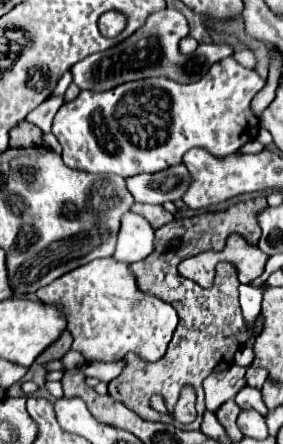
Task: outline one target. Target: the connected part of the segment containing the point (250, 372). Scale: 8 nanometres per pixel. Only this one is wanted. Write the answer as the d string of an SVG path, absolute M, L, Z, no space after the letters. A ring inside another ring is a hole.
M249 366L247 368L247 384L253 388L261 388L261 384L267 380L267 370L265 368L257 368L257 366Z

